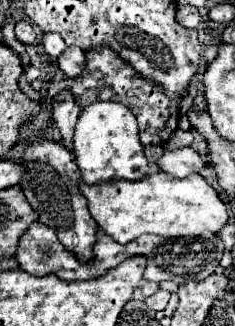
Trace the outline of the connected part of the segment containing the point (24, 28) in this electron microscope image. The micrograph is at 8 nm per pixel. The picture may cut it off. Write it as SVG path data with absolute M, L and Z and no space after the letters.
M20 19L20 21L16 23L16 37L18 37L22 43L26 43L26 45L36 43L36 39L38 39L34 27L32 27L26 19Z

